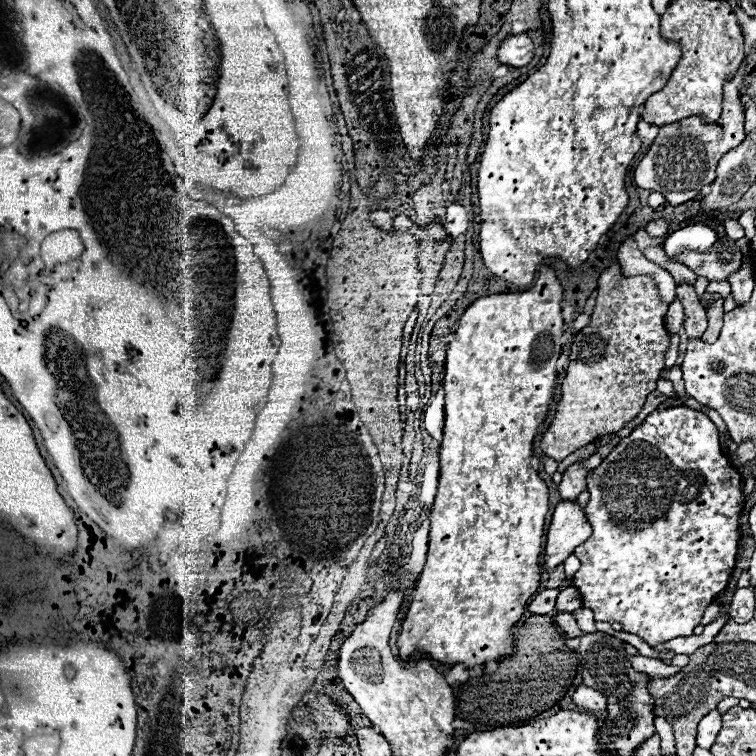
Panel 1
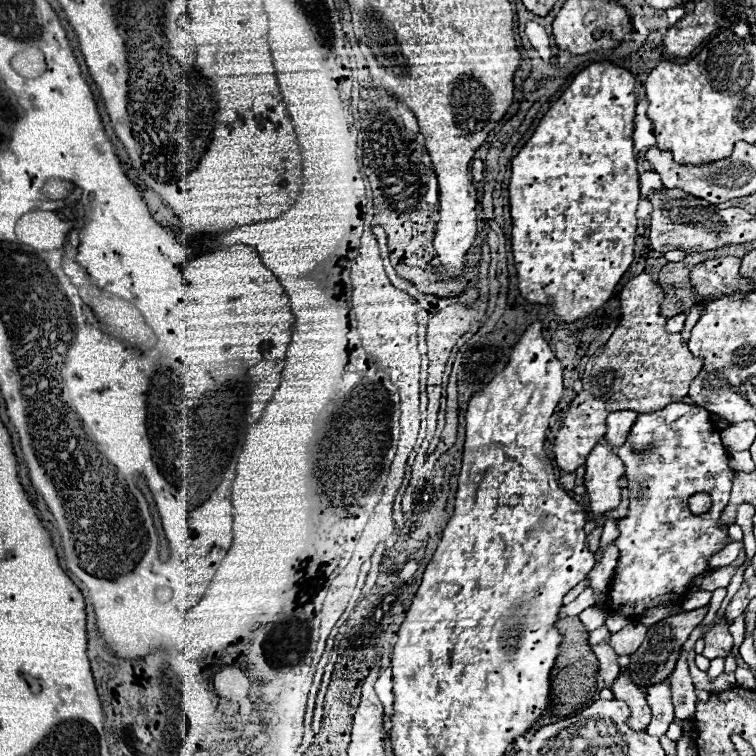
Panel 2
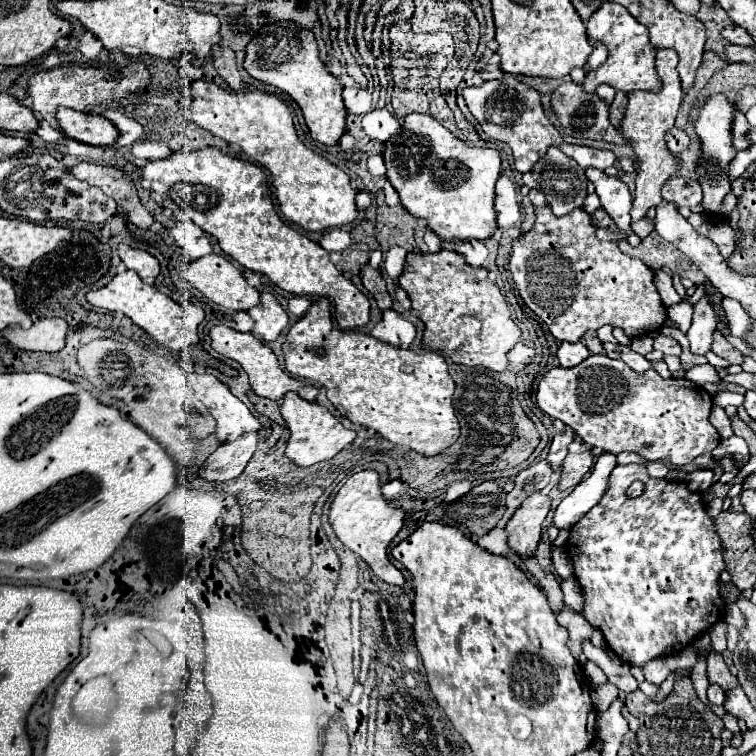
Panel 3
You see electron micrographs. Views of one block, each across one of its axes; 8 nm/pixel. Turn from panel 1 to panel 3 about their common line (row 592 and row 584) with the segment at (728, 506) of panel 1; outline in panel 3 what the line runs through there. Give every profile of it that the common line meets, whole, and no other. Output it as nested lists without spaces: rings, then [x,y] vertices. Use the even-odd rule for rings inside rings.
[[[628,464],[628,466],[616,466],[608,478],[608,490],[604,492],[604,496],[600,498],[600,502],[596,506],[592,506],[572,528],[570,528],[570,538],[566,542],[566,550],[572,558],[574,564],[574,574],[576,580],[582,586],[582,596],[584,596],[584,618],[594,624],[606,638],[606,644],[616,652],[616,656],[628,664],[634,666],[644,666],[646,662],[678,652],[682,648],[686,648],[700,632],[706,632],[712,624],[716,624],[722,616],[724,616],[724,602],[720,598],[720,572],[724,570],[724,560],[722,560],[722,546],[718,544],[718,536],[714,536],[714,524],[710,524],[710,516],[704,508],[704,500],[698,492],[690,492],[688,486],[684,482],[668,482],[664,478],[650,478],[646,472],[644,464]],[[640,480],[646,490],[640,498],[628,498],[626,490],[628,486]]]

